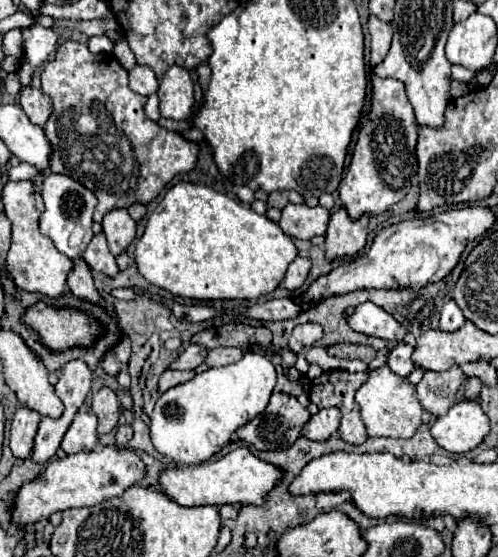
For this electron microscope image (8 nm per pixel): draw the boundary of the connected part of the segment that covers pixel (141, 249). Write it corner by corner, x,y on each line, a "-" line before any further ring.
179,182
167,190
135,244
139,274
147,282
191,300
255,300
271,294
295,256
293,240
267,216
191,182

